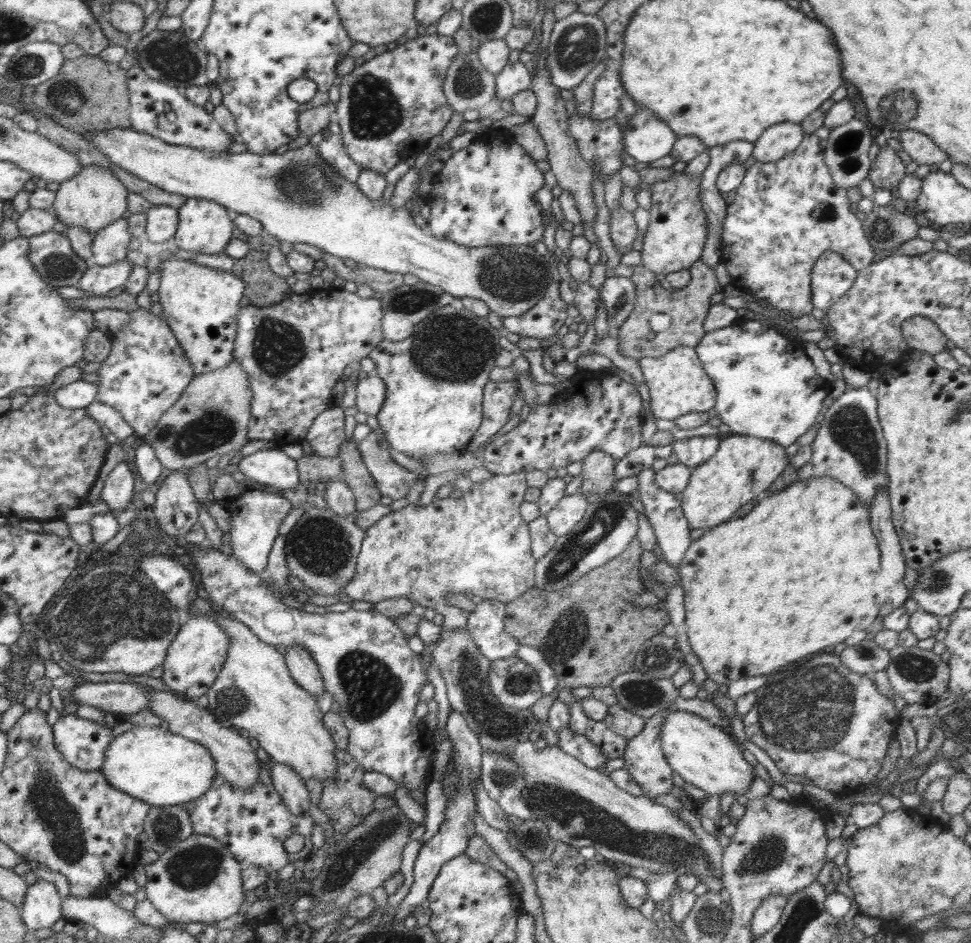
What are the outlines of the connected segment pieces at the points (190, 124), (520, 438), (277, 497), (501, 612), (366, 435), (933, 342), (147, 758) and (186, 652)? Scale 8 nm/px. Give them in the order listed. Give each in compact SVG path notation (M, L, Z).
M134 64L126 71L126 84L129 90L130 128L150 134L170 145L206 150L216 154L229 152L238 139L221 130L214 117L204 109L190 102L186 95L173 86L150 78L140 65Z
M579 369L571 382L571 388L560 391L546 404L538 404L526 420L483 448L483 466L494 475L533 470L547 472L550 468L558 470L583 460L595 450L601 450L617 461L644 444L641 433L643 406L635 385L607 369L592 372Z
M249 489L238 497L231 497L225 501L231 519L231 544L233 554L252 573L265 576L266 561L270 554L275 538L279 535L280 524L288 516L292 504L283 492L267 490L260 492L260 489Z
M478 599L476 609L470 613L466 629L480 648L482 656L491 662L517 656L520 643L506 633L507 605L500 601Z
M366 423L356 424L353 441L375 480L381 496L400 500L408 494L411 486L414 488L414 483L419 480L418 476L398 465L387 451L380 448L377 432Z
M925 316L906 319L901 324L901 331L908 350L935 355L942 352L948 342L938 325Z
M135 727L113 739L106 750L106 762L102 764L99 771L105 776L110 786L151 806L181 805L183 802L193 801L201 797L210 788L213 778L218 776L216 763L206 747L180 734L174 734L166 728Z
M208 615L190 617L168 646L162 681L182 699L196 703L196 700L209 692L222 671L226 662L228 644L230 644L230 637L226 635L226 630L214 621L214 617Z

